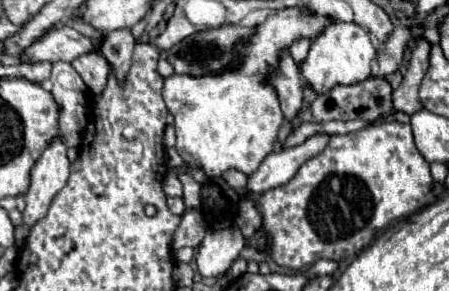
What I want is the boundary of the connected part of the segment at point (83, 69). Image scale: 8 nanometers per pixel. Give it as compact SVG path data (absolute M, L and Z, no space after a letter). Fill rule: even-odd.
M95 51L85 53L85 55L77 57L75 61L71 61L71 65L93 93L103 91L103 87L107 83L107 75L109 75L109 65L101 53L95 53Z

